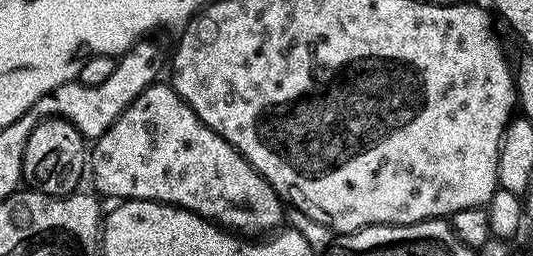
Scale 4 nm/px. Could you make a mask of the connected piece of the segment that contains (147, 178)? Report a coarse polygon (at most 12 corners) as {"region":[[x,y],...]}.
{"region":[[170,83],[94,138],[104,198],[161,201],[239,235],[280,194]]}

